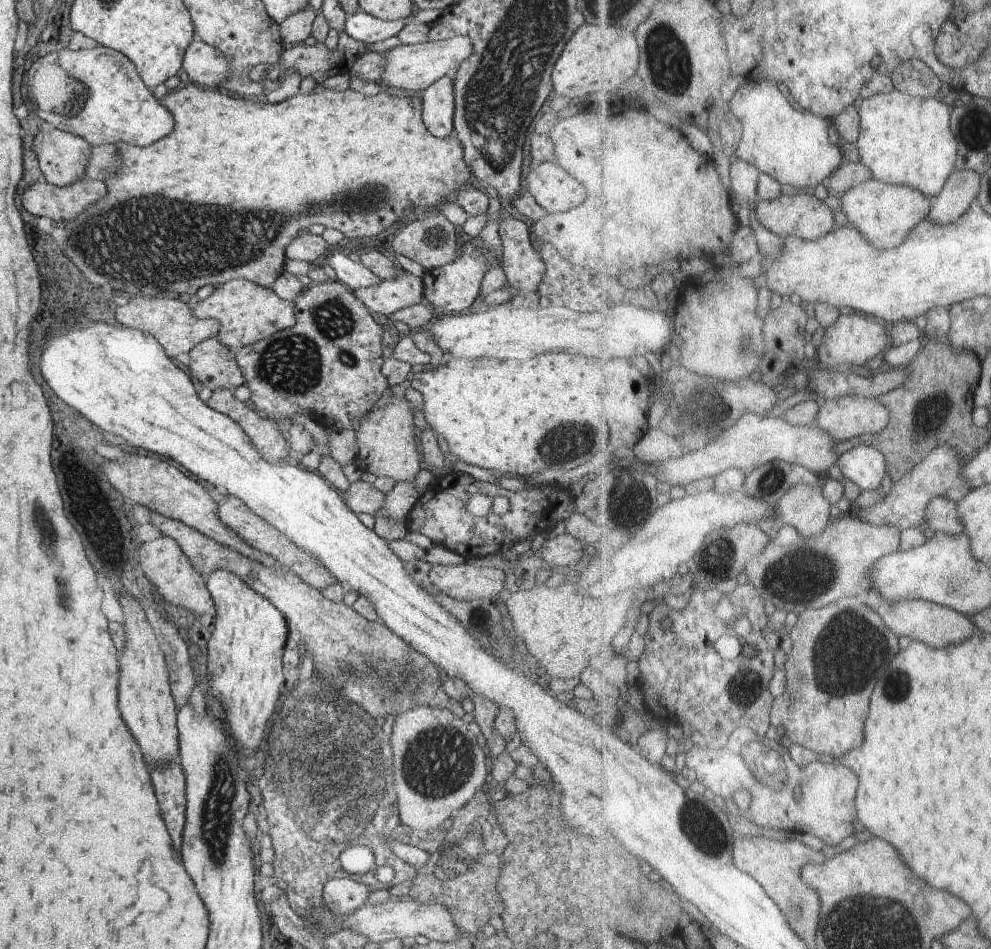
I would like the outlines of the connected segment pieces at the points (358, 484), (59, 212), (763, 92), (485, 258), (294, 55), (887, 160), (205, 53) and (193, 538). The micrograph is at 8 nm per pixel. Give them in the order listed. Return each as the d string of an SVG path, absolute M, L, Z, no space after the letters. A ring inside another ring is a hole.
M362 479L350 483L348 490L342 492L344 502L356 515L366 513L374 516L382 508L386 495L374 488L372 483Z
M88 177L65 187L36 181L22 194L21 200L22 206L34 216L67 222L102 200L106 192L105 183Z
M770 80L745 81L731 102L733 111L745 124L738 158L760 166L760 170L783 184L794 185L800 191L812 191L822 183L827 184L829 178L844 166L846 154L843 141L832 142L830 118L808 110L799 112L778 84L772 84Z
M468 242L459 252L459 257L450 264L437 269L426 270L423 277L423 296L429 305L438 306L444 312L466 312L466 308L480 296L481 282L490 266L496 263L495 255Z
M342 31L334 50L329 50L325 42L316 42L312 46L305 43L285 46L278 66L282 71L299 72L301 78L312 76L318 88L323 88L325 80L336 74L348 73L351 66L368 52L366 44L350 38Z
M901 90L882 92L864 100L862 138L858 142L864 163L876 174L876 179L892 184L908 184L920 188L926 196L939 197L959 168L960 138L953 126L954 108L942 98L924 98Z
M198 39L188 45L182 62L190 82L202 87L221 89L230 76L230 64L220 50Z
M158 513L150 520L164 537L176 540L194 568L205 578L214 570L228 570L238 574L252 590L276 606L288 624L290 635L302 641L307 651L312 652L312 662L308 664L316 666L320 678L328 676L328 684L332 688L340 688L348 704L360 704L362 708L368 708L366 712L374 712L376 716L400 716L400 713L422 704L448 707L448 696L444 696L438 668L418 651L414 652L411 645L381 622L368 621L352 606L328 600L321 591L314 590L291 570L276 572L272 568L264 568L260 562L220 545L180 520Z

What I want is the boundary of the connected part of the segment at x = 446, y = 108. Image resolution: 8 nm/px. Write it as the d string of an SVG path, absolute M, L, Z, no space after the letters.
M451 75L434 82L422 94L422 122L435 136L445 138L454 131L454 80Z

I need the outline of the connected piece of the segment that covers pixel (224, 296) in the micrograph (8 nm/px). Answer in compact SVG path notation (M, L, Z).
M234 279L217 286L210 296L199 301L193 314L198 319L218 320L216 337L236 355L243 346L268 338L296 324L295 310L295 300L280 298L272 287L266 288L249 280Z

